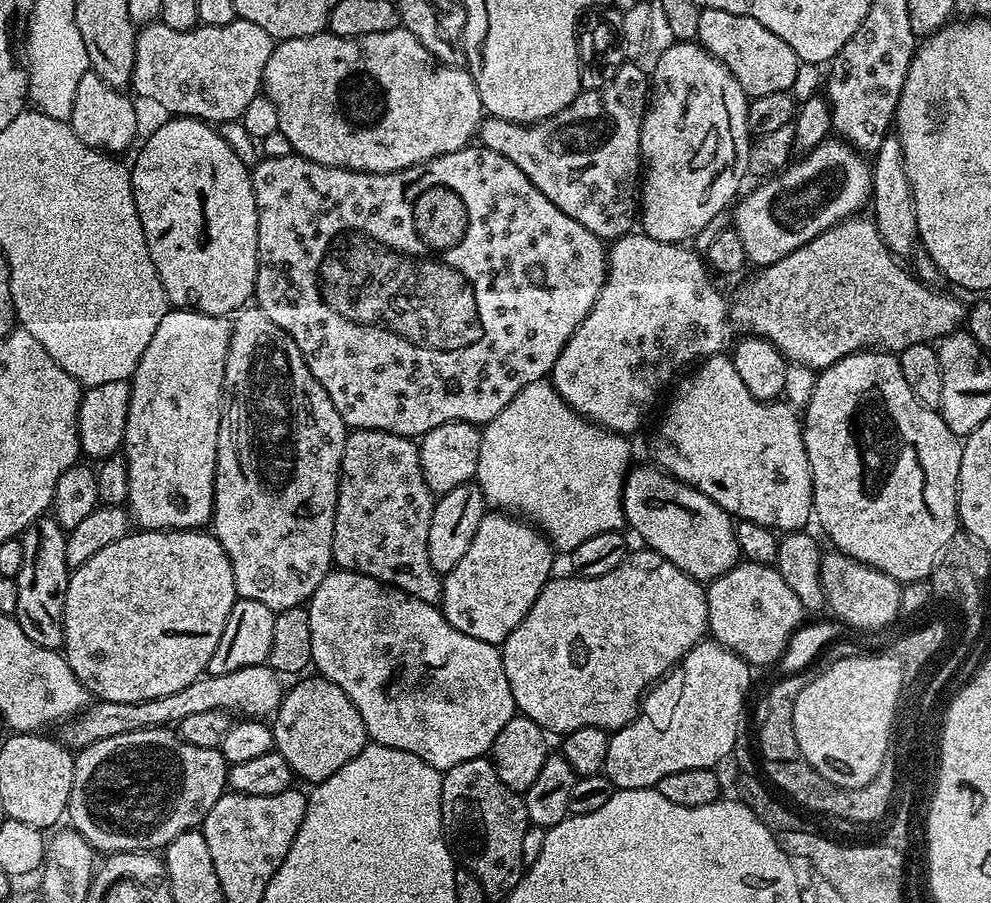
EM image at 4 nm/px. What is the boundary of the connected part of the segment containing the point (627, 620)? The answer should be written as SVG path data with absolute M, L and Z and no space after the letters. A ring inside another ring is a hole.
M647 546L641 547L641 549L641 552L633 551L622 563L614 566L614 570L610 570L610 574L602 574L598 578L567 574L568 576L558 577L559 575L557 575L555 578L549 579L548 583L542 586L538 598L534 598L534 606L530 606L526 618L522 618L522 622L518 622L515 630L504 640L502 655L506 682L510 682L516 711L519 715L530 718L538 727L544 729L545 733L567 734L574 730L582 730L582 726L594 726L605 730L615 730L626 726L640 712L642 701L652 685L663 680L673 668L679 665L680 659L694 645L705 639L708 632L708 593L705 585L692 576L687 576L682 570L678 570L678 566L674 566L674 562L662 558L662 554L653 552Z

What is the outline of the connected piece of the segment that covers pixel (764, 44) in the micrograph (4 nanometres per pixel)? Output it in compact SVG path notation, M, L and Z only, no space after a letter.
M713 8L700 9L696 40L701 48L718 58L718 62L722 62L722 66L726 66L730 74L734 74L738 86L742 86L742 90L750 98L794 89L792 87L796 84L796 75L802 69L802 61L794 54L794 50L790 50L790 46L786 46L786 42L782 42L782 38L778 38L778 34L770 34L770 30L762 26L762 22L754 22L754 18L746 18L742 14L730 14L726 10Z

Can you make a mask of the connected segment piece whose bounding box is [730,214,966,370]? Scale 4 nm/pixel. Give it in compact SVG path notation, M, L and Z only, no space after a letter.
M857 214L849 216L848 219L840 221L834 227L826 229L822 234L818 234L810 242L806 242L798 250L794 250L790 254L786 254L786 258L782 258L773 264L765 264L759 269L760 272L753 280L748 280L736 292L736 297L730 300L730 324L733 329L737 328L737 333L747 334L750 336L761 336L771 342L784 359L794 364L804 364L813 370L823 370L830 367L834 362L838 362L842 358L846 358L855 352L865 350L883 350L893 354L898 354L902 350L906 350L906 346L914 346L915 344L926 344L929 342L939 341L950 333L957 331L965 323L966 308L960 305L952 296L947 296L947 291L929 288L927 284L916 279L915 275L907 267L903 268L901 261L893 256L891 250L886 246L886 242L882 242L882 234L878 234L876 229L876 221L871 218L865 218L863 215Z

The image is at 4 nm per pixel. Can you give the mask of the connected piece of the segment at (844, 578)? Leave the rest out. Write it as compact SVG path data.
M828 550L821 555L820 573L824 603L837 621L852 628L884 628L892 624L900 611L900 581L879 572L877 568L866 566L844 552Z

